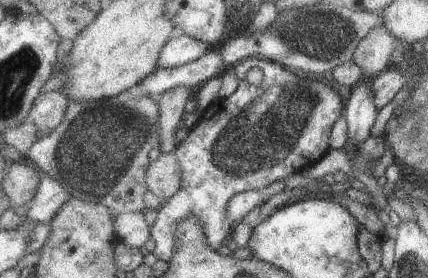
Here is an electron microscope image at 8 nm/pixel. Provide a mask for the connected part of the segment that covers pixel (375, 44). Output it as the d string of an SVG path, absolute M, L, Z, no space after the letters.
M374 27L357 44L352 60L360 67L367 80L374 81L379 73L389 70L389 59L395 51L404 51L407 46L385 27Z

